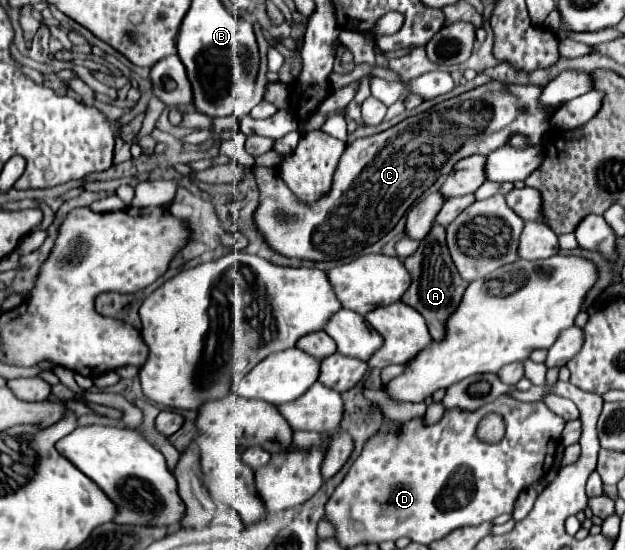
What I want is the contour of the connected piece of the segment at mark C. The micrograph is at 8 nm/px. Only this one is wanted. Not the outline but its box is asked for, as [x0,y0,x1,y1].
[253,81,551,261]

